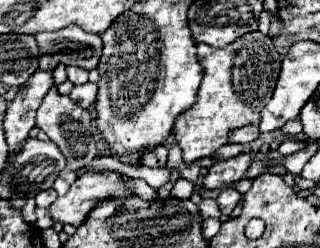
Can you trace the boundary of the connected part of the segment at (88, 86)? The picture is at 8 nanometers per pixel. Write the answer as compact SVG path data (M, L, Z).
M86 82L82 86L74 86L72 92L70 92L70 98L74 98L74 102L78 102L82 108L88 108L96 100L96 90L98 90L96 84Z

